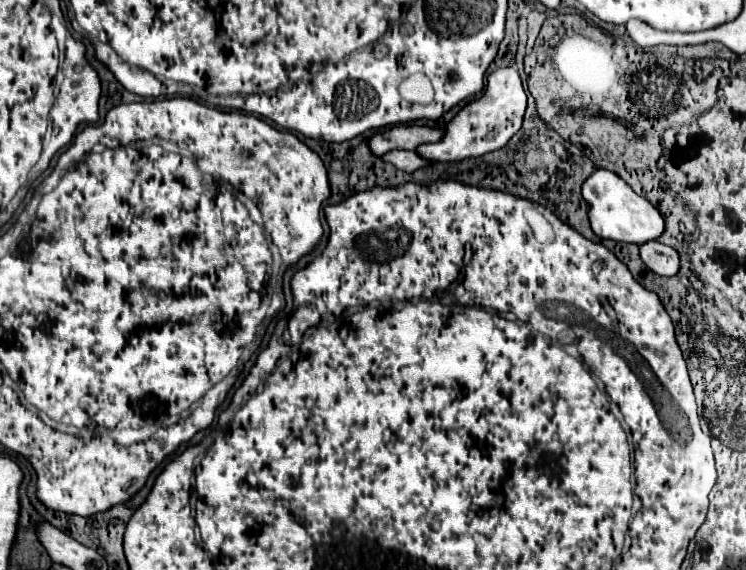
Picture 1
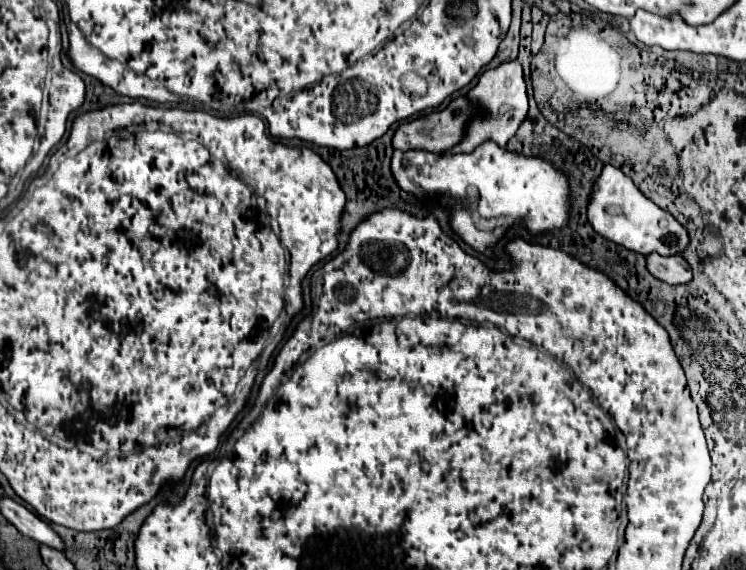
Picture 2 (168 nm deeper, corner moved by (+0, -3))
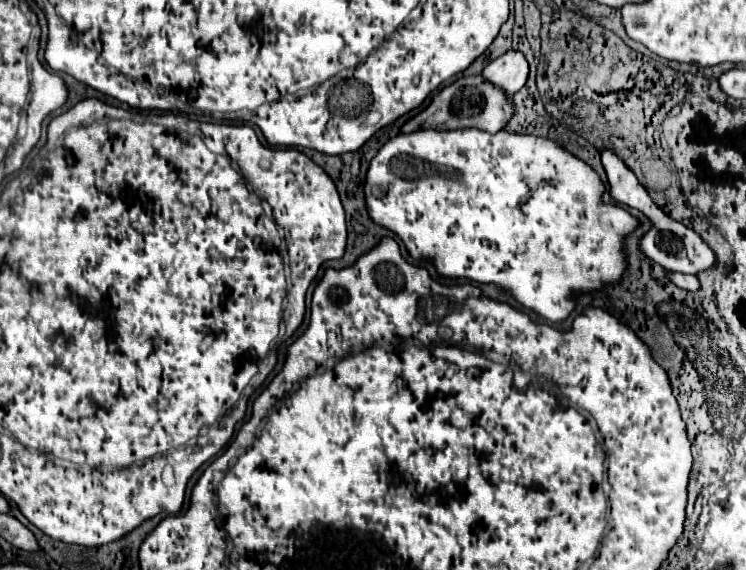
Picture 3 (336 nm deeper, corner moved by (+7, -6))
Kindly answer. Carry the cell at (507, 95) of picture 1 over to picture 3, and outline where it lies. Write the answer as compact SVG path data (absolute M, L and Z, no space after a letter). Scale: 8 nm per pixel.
M506 52L500 58L492 60L484 70L482 70L484 80L488 80L492 86L508 94L512 98L516 92L520 92L526 84L528 78L528 62L520 52Z

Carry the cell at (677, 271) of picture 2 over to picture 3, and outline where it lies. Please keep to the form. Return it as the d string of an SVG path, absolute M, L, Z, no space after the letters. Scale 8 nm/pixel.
M666 272L668 280L674 282L678 288L684 288L684 290L698 290L700 284L698 284L698 278L696 276L690 276L690 274L676 274L676 272Z

